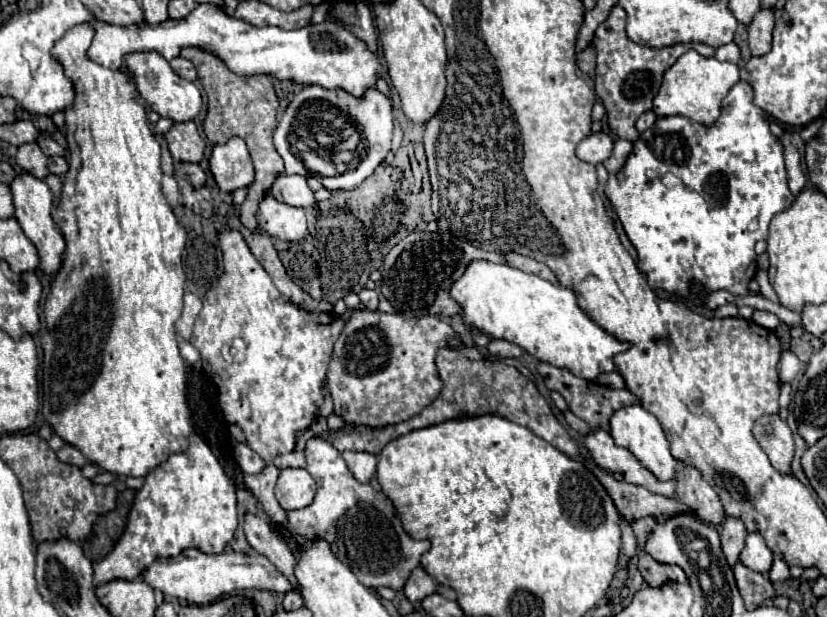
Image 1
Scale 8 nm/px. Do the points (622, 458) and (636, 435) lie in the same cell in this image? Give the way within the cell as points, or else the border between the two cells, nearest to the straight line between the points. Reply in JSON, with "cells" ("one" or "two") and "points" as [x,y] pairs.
{"cells":"two","points":[[609,431],[614,443],[618,447],[625,447],[628,451],[631,451],[634,457],[644,467],[652,471],[660,481],[669,481],[675,478]]}

